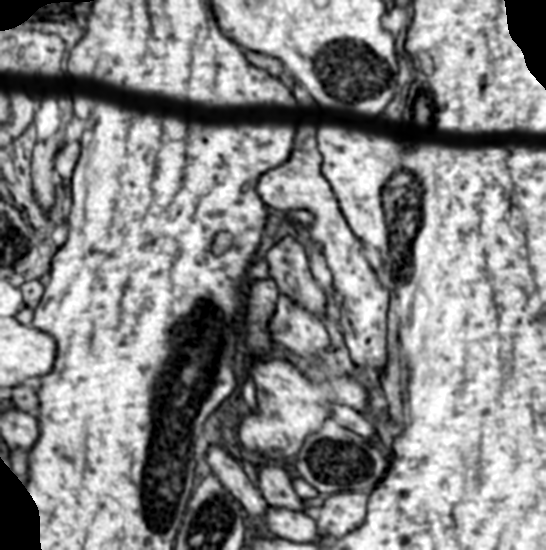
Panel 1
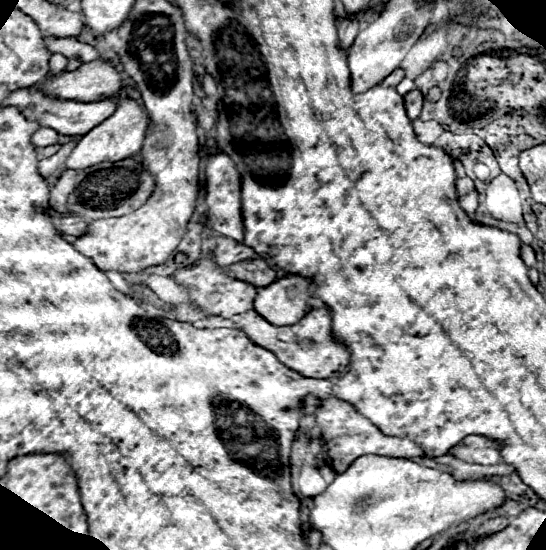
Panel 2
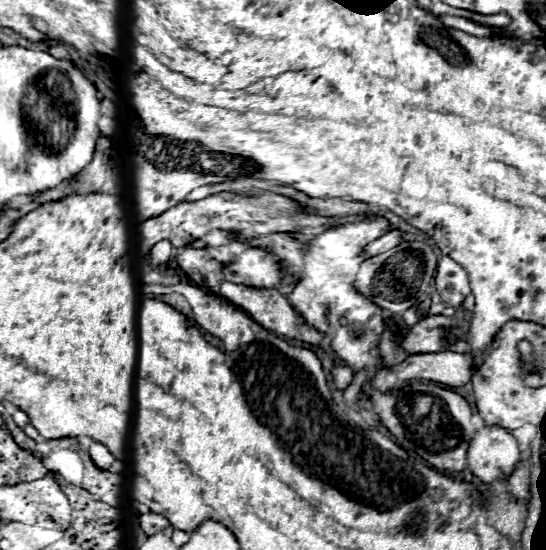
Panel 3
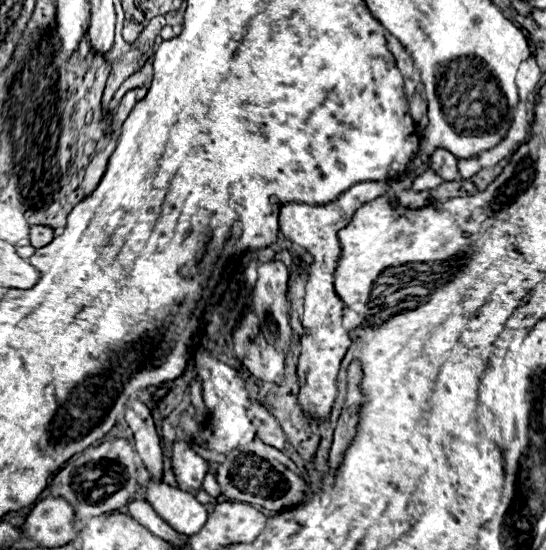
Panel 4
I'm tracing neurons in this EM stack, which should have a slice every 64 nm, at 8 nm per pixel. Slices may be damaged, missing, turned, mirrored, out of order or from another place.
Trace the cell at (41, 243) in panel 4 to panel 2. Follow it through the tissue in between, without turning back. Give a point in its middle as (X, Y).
(412, 100)

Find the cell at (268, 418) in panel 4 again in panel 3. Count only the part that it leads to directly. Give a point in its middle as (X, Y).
(391, 240)

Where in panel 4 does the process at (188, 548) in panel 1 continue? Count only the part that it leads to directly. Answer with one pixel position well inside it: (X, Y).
(99, 480)

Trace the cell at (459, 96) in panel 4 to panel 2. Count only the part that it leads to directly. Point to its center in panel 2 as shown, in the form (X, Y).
(380, 511)

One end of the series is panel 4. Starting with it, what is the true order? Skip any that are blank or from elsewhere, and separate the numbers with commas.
4, 1, 3, 2

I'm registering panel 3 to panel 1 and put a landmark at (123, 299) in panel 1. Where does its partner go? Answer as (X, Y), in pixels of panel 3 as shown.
(203, 445)

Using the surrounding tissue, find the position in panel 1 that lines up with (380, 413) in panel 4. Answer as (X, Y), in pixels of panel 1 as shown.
(434, 351)

